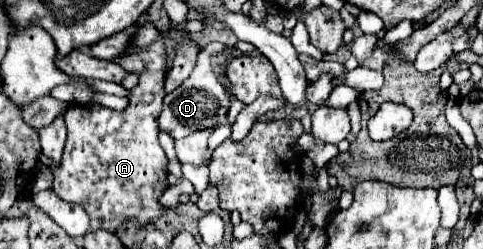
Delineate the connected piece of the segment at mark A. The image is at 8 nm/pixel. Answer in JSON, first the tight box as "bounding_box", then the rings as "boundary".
{"bounding_box":[53,21,169,233],"boundary":[[[149,21],[139,23],[133,31],[131,31],[131,43],[127,45],[127,49],[113,59],[113,63],[121,65],[125,71],[131,71],[139,77],[139,83],[131,89],[129,93],[129,105],[123,111],[115,111],[107,107],[99,105],[71,105],[65,113],[65,123],[67,123],[67,143],[63,149],[63,159],[61,159],[61,167],[55,169],[55,183],[53,183],[53,191],[63,199],[63,201],[71,201],[81,205],[89,219],[91,219],[91,229],[105,229],[115,233],[115,229],[135,217],[139,223],[147,223],[151,219],[157,219],[159,215],[163,215],[165,207],[159,205],[157,197],[169,187],[167,183],[167,157],[165,151],[161,149],[157,135],[157,117],[161,113],[161,105],[163,105],[163,81],[165,81],[165,39],[159,33],[159,29],[155,25],[151,25]]]}

